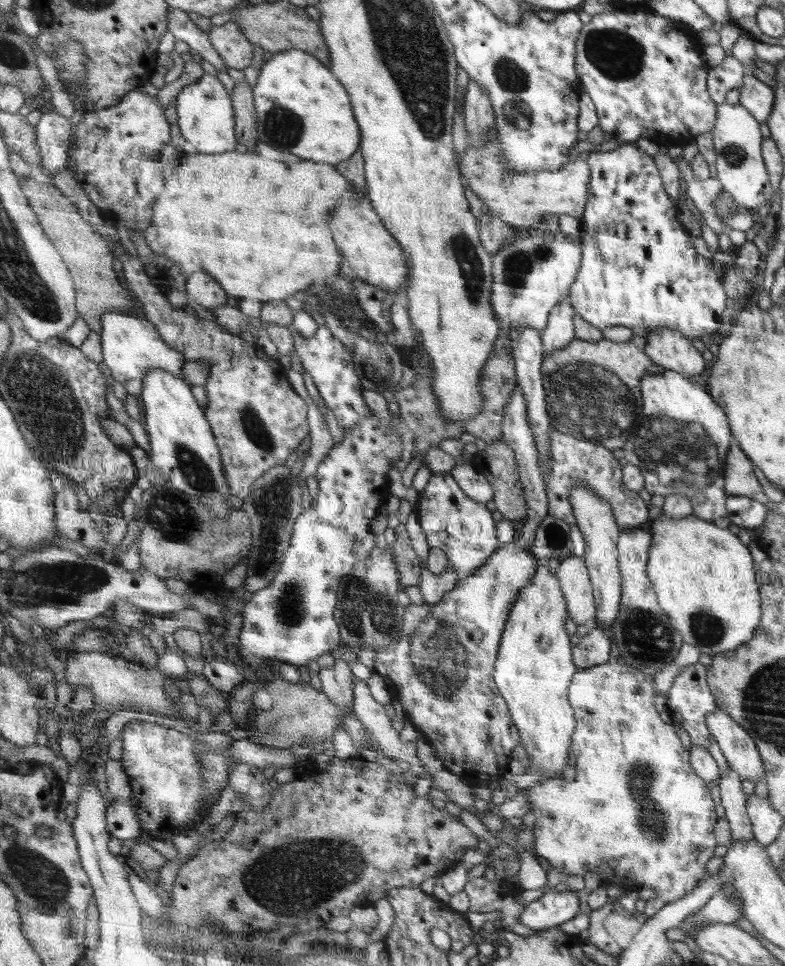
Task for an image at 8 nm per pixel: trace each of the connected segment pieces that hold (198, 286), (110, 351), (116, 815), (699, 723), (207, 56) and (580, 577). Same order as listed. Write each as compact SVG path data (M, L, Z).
M196 272L196 276L188 278L187 292L196 303L206 307L207 311L218 310L234 302L232 296L208 272Z
M110 311L104 316L102 332L103 362L111 369L115 380L120 381L130 394L140 396L144 392L144 380L147 375L162 368L174 372L184 379L184 368L187 368L187 355L164 340L163 333L156 324L145 317L138 317L122 311Z
M116 800L108 810L108 828L113 837L118 838L119 840L125 843L131 843L132 840L136 840L138 837L141 837L143 834L143 825L140 824L138 820L138 812L136 811L135 805L132 800L122 802Z
M695 662L682 669L682 673L676 675L673 686L668 692L667 711L674 722L678 722L686 732L687 742L704 746L710 746L710 727L707 724L707 717L718 708L718 702L707 684L708 667L704 664Z
M172 8L171 19L168 23L171 24L170 31L172 31L178 40L183 40L190 45L202 58L210 62L217 71L224 71L228 73L230 67L226 63L226 59L222 57L220 51L214 47L210 32L202 30L190 18L189 11L180 8Z
M573 555L561 561L555 576L563 588L567 605L567 619L578 625L586 625L597 614L594 604L594 586L583 557Z

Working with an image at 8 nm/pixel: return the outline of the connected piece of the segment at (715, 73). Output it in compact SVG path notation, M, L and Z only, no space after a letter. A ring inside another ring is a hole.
M730 54L725 56L720 67L712 68L708 76L708 92L717 108L725 102L726 94L730 89L743 86L745 75L742 64Z

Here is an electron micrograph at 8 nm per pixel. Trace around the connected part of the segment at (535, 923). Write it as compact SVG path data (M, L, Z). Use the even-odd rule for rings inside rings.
M565 888L550 890L527 904L520 923L538 930L558 927L581 912L580 902L576 891Z

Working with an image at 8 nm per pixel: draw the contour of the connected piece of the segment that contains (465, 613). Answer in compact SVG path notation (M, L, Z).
M516 385L516 389L512 391L512 397L508 399L506 403L506 409L504 409L504 421L502 421L502 438L506 444L512 446L514 450L514 462L518 466L518 476L520 476L520 482L522 482L522 488L524 488L524 496L526 496L526 518L518 524L518 532L516 537L512 539L512 543L504 543L495 552L495 554L477 571L475 574L468 576L467 578L460 579L458 585L454 591L450 594L444 595L443 600L440 600L438 604L411 604L405 607L405 614L403 617L403 636L400 640L392 646L386 646L386 648L380 648L378 654L375 657L375 671L384 679L388 691L392 695L392 700L396 699L402 703L405 710L406 721L412 722L422 734L422 736L428 740L429 744L434 748L440 762L444 768L450 772L456 774L460 778L464 779L468 785L483 785L489 786L492 781L504 780L504 776L508 776L508 768L512 768L512 760L522 756L521 744L520 744L520 730L516 728L515 720L512 717L511 710L507 708L506 701L500 694L498 694L499 688L495 684L495 664L496 659L499 658L499 646L504 626L508 621L508 616L514 607L514 604L519 600L519 591L531 584L535 575L538 572L538 559L531 553L532 544L535 542L535 534L538 528L542 525L543 518L548 515L549 505L546 484L543 480L543 471L539 465L539 449L536 448L535 433L532 432L531 424L528 423L527 417L527 400L524 399L522 389Z

